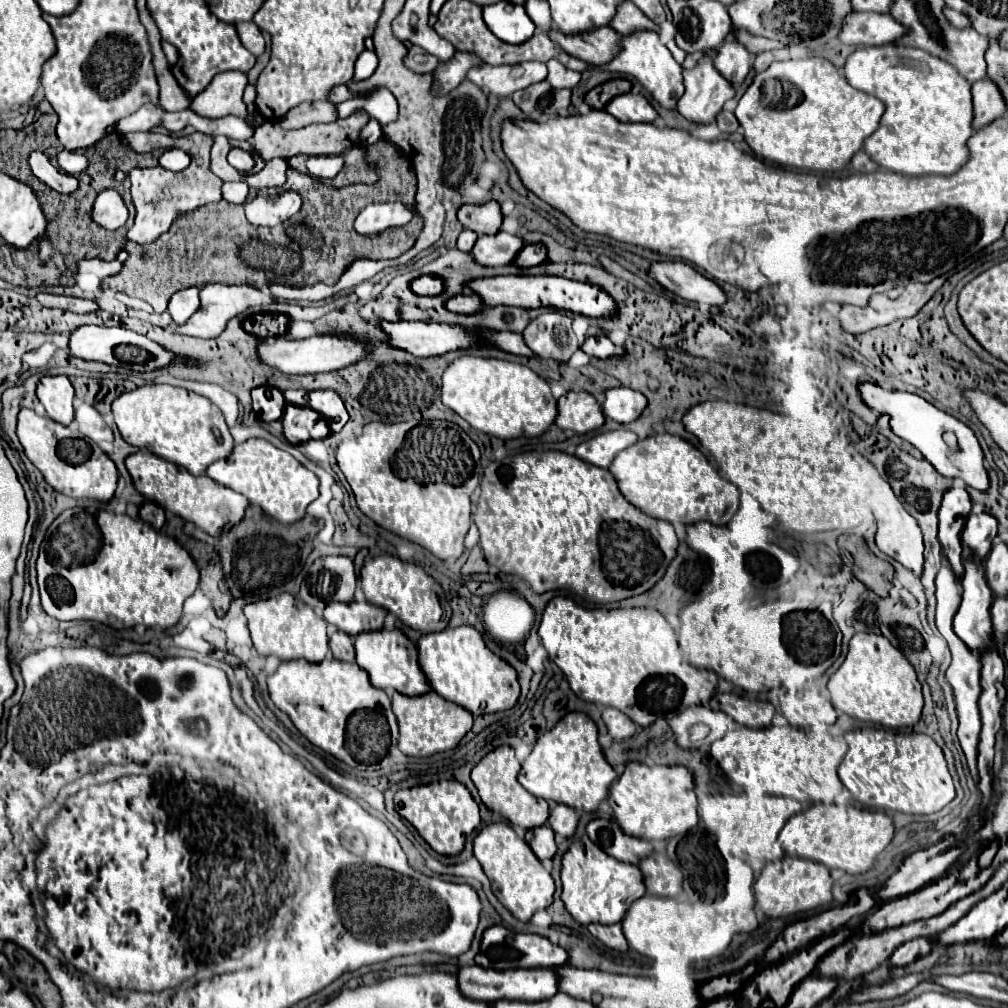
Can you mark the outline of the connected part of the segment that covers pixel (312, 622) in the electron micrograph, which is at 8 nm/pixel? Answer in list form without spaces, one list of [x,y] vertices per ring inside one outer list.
[[[280,594],[276,598],[268,598],[262,602],[248,604],[244,608],[248,630],[252,634],[254,648],[260,656],[278,656],[280,660],[298,660],[304,658],[308,662],[322,662],[328,652],[328,636],[326,636],[326,622],[318,618],[312,608],[302,604],[292,594]]]

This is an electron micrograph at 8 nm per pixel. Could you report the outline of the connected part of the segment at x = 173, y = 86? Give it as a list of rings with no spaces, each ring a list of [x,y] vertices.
[[[146,24],[148,30],[148,38],[152,44],[152,54],[154,54],[154,68],[156,68],[156,76],[160,82],[160,106],[166,112],[176,112],[176,110],[184,110],[190,106],[190,96],[186,96],[186,92],[182,92],[182,88],[178,88],[178,82],[174,80],[172,68],[162,52],[162,42],[160,42],[160,34],[158,30],[150,24]]]

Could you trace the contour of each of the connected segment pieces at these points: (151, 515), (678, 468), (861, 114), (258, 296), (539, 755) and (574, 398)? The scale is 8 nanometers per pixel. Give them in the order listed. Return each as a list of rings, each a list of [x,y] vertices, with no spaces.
[[[144,502],[142,508],[140,508],[140,518],[146,520],[150,526],[154,526],[156,530],[160,530],[166,522],[166,516],[164,516],[164,510],[158,508],[158,504],[154,502]]]
[[[668,432],[648,436],[646,440],[626,448],[614,458],[610,472],[616,478],[622,496],[632,506],[648,516],[662,518],[672,524],[710,522],[714,526],[726,526],[738,510],[738,488],[720,478],[698,448]]]
[[[802,58],[772,62],[764,72],[758,72],[748,90],[738,100],[736,118],[744,128],[744,140],[752,152],[772,164],[812,170],[812,172],[836,172],[842,170],[850,158],[862,148],[864,140],[876,132],[884,114],[884,104],[874,96],[852,88],[846,78],[824,58]]]
[[[206,284],[200,288],[200,308],[188,318],[186,324],[182,324],[178,330],[180,334],[196,336],[196,338],[216,338],[226,328],[228,320],[242,314],[244,310],[252,306],[264,306],[274,302],[272,294],[264,294],[258,288],[252,286],[226,286],[226,284]]]
[[[570,712],[552,730],[538,738],[530,756],[522,762],[518,780],[530,794],[538,798],[562,802],[574,810],[590,812],[596,810],[598,804],[608,796],[610,786],[616,780],[616,772],[602,756],[596,724],[586,714]]]
[[[568,392],[558,398],[558,416],[554,424],[562,430],[586,434],[604,424],[604,414],[588,392]]]

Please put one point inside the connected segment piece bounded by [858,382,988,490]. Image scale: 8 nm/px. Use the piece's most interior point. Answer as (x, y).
(923, 425)

